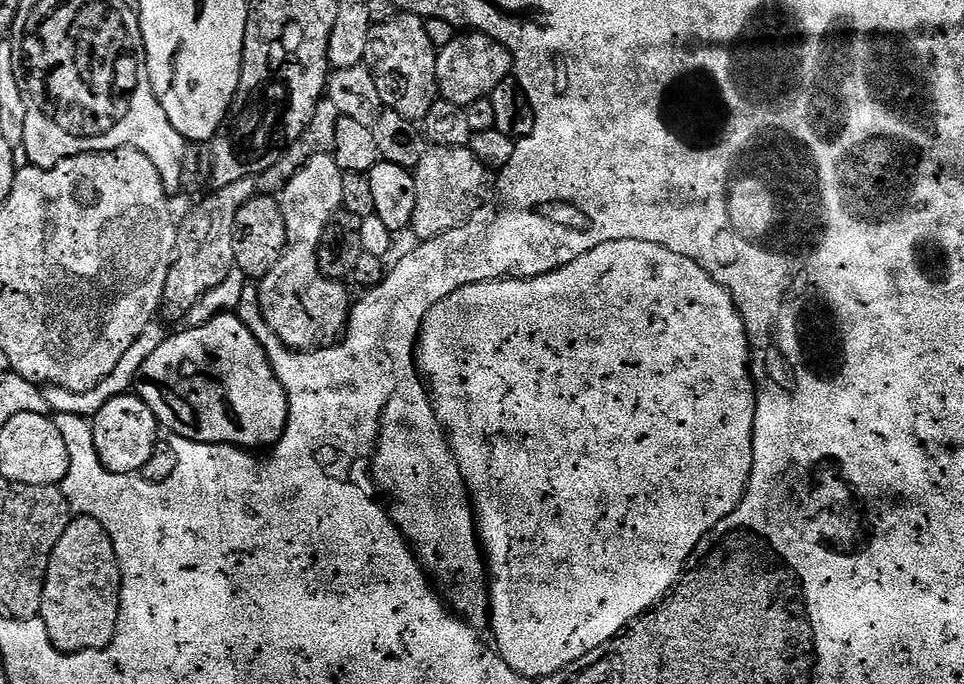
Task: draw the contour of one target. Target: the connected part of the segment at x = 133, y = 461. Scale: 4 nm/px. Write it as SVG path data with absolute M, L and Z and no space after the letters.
M135 394L114 397L90 420L90 427L94 436L91 447L105 467L119 475L143 473L158 443L158 421L144 400Z

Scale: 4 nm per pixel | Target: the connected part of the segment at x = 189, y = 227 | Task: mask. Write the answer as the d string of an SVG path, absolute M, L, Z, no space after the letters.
M245 178L238 182L230 182L230 186L217 188L209 191L209 196L189 214L185 220L181 219L176 234L176 257L172 259L170 274L166 278L166 290L164 291L163 311L169 312L172 316L187 317L193 306L208 292L216 286L225 282L230 270L236 267L234 258L234 218L238 210L246 201L257 195L256 181L252 178Z

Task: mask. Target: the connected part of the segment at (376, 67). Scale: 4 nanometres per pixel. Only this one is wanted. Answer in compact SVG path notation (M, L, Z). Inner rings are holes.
M398 14L390 22L375 25L368 35L366 67L378 82L378 94L389 112L402 114L402 118L423 121L424 115L438 99L436 87L436 53L438 49L426 34L425 17Z

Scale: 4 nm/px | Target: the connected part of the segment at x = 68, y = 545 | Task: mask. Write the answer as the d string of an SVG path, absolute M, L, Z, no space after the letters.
M90 516L69 519L66 534L58 538L58 546L50 554L39 615L58 651L94 650L111 642L120 617L120 585L114 542L102 522Z

